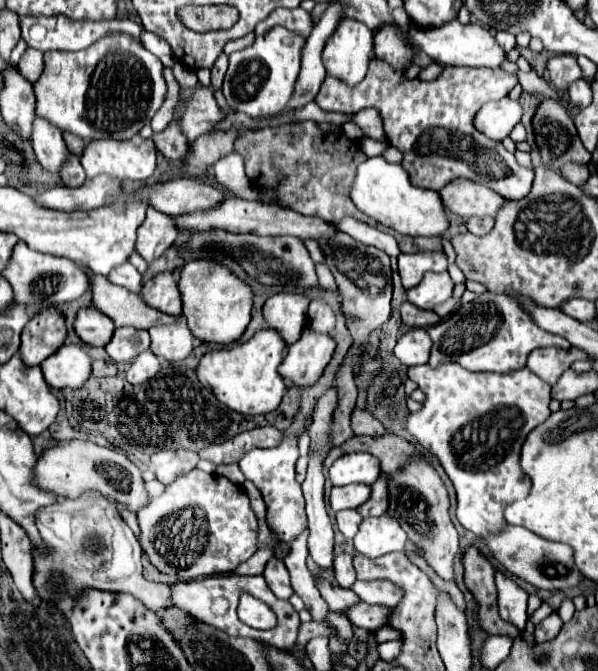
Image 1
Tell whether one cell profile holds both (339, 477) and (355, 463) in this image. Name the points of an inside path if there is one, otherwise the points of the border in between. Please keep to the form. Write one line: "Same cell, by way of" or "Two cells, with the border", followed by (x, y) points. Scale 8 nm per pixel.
Same cell, by way of (340, 478)

